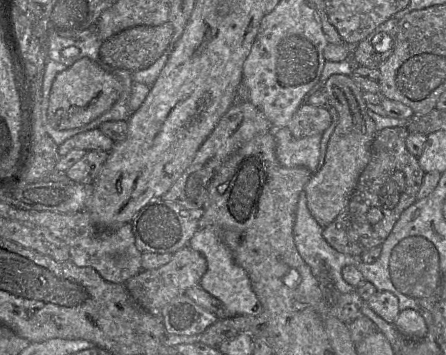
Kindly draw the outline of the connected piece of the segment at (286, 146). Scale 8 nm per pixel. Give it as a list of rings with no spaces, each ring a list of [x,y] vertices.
[[[287,127],[273,129],[272,134],[276,140],[275,153],[282,166],[286,168],[303,166],[312,174],[319,170],[322,134],[296,139]]]

